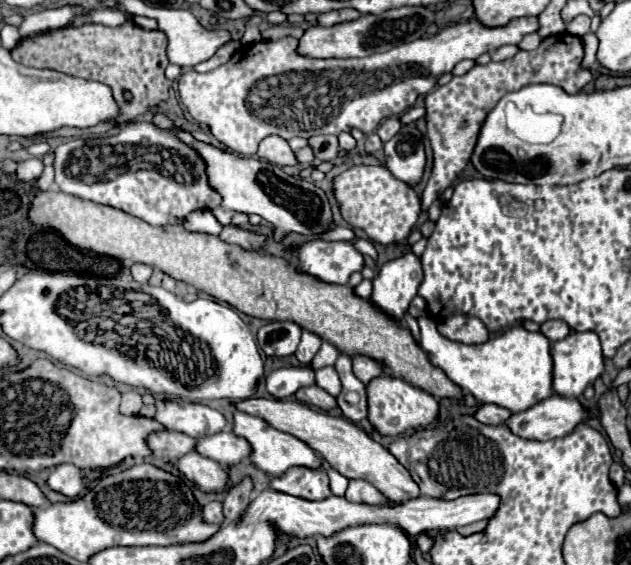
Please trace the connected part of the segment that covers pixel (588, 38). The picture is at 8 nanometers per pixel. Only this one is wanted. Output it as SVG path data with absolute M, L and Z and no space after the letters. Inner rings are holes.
M586 33L582 37L582 45L584 45L584 67L592 67L596 63L596 51L598 51L598 37L594 33Z

